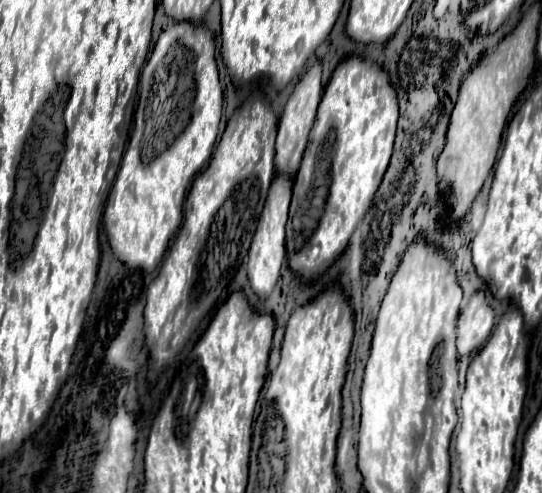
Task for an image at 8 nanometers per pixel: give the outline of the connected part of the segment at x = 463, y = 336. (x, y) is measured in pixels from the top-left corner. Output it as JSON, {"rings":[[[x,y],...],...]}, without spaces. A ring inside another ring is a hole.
{"rings":[[[479,291],[471,297],[467,309],[459,315],[457,325],[457,351],[459,355],[469,355],[477,349],[481,349],[495,325],[495,313],[487,305],[485,295]]]}

